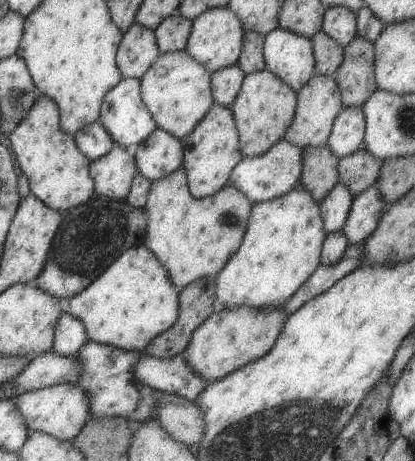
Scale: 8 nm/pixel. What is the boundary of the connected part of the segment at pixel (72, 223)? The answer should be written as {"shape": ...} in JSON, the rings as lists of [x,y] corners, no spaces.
{"shape":[[[95,192],[89,201],[60,214],[63,221],[53,238],[45,267],[39,277],[33,281],[33,285],[41,288],[43,292],[59,299],[70,300],[81,293],[81,290],[89,287],[126,249],[134,248],[145,241],[148,228],[146,212],[144,209],[133,207],[127,201],[115,201]]]}

